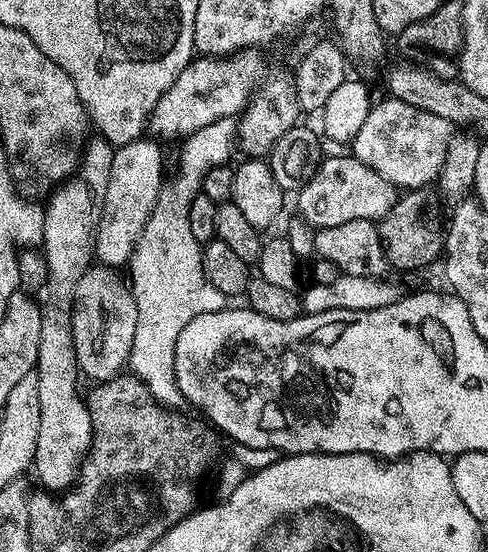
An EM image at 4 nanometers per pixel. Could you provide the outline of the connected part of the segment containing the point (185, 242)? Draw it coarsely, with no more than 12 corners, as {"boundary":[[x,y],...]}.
{"boundary":[[184,205],[154,207],[130,262],[128,365],[156,401],[185,404],[178,337],[225,308]]}

